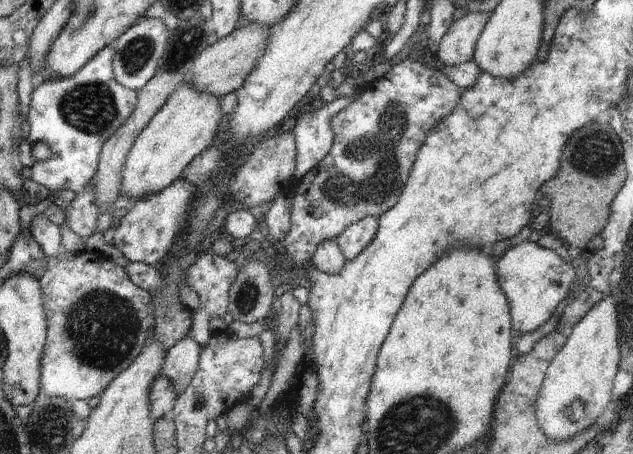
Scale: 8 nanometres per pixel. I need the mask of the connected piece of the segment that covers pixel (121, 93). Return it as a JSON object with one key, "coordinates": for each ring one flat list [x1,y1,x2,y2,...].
{"coordinates":[[113,44,102,48,92,62,87,63,79,72,70,78,50,78,35,87,32,92,32,100,29,104,28,115,25,116,25,136,30,144,34,142,44,142,50,148,50,158,45,162,34,162,34,176,30,180,35,180,40,185,46,187,50,192,59,190,72,190,80,194,88,180,93,180,96,175,100,154,104,142,130,118,134,112,137,102,137,92,128,90,120,86,114,80,113,59,116,48]]}

